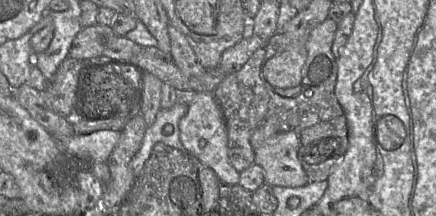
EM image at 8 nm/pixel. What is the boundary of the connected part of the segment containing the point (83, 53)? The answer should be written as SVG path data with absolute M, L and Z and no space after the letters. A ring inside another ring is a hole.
M97 23L81 29L75 37L69 57L88 61L91 58L103 55L109 43L117 36L111 26Z

